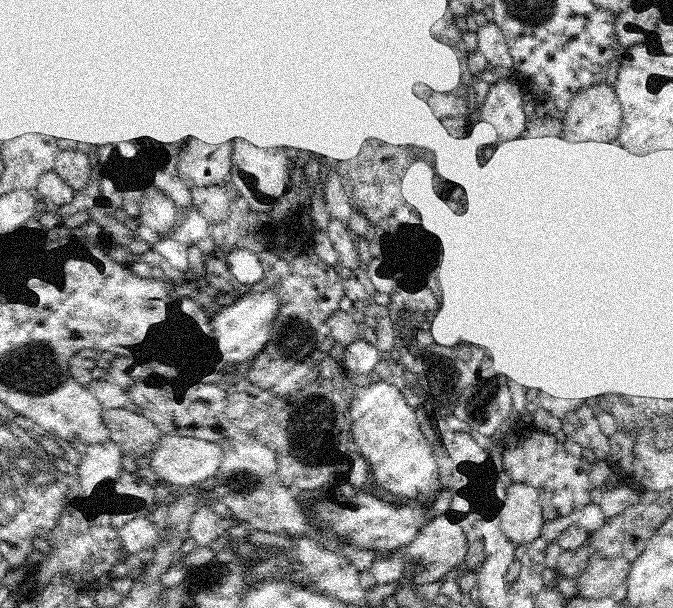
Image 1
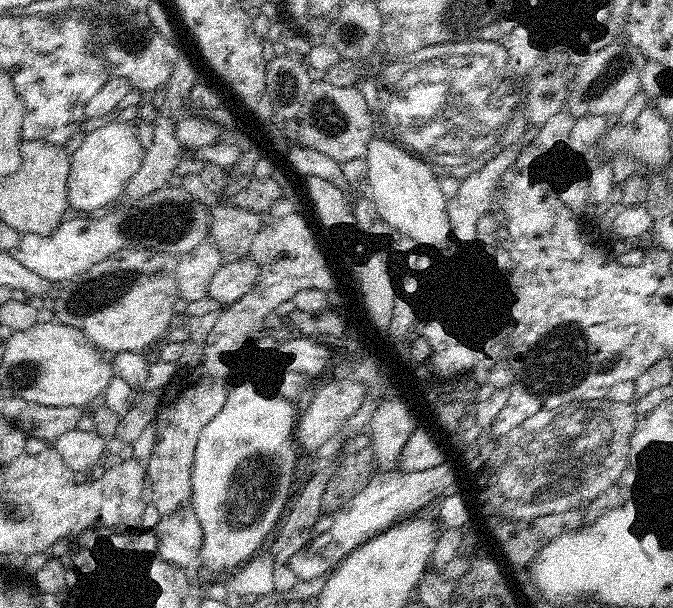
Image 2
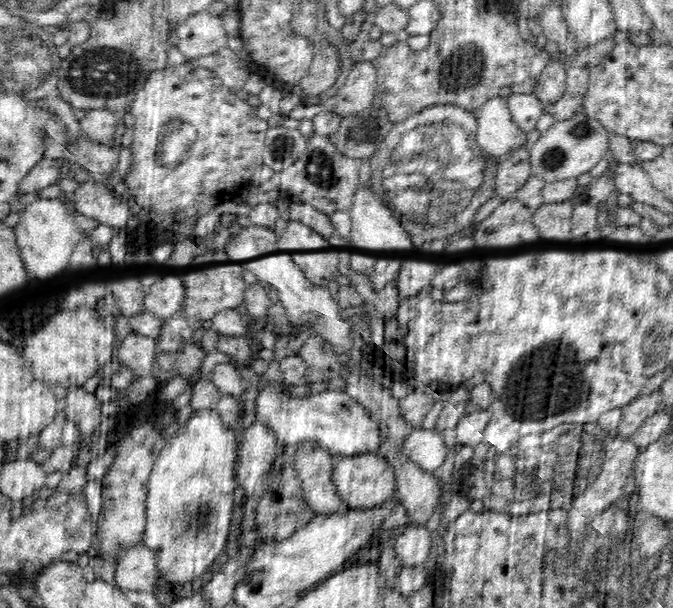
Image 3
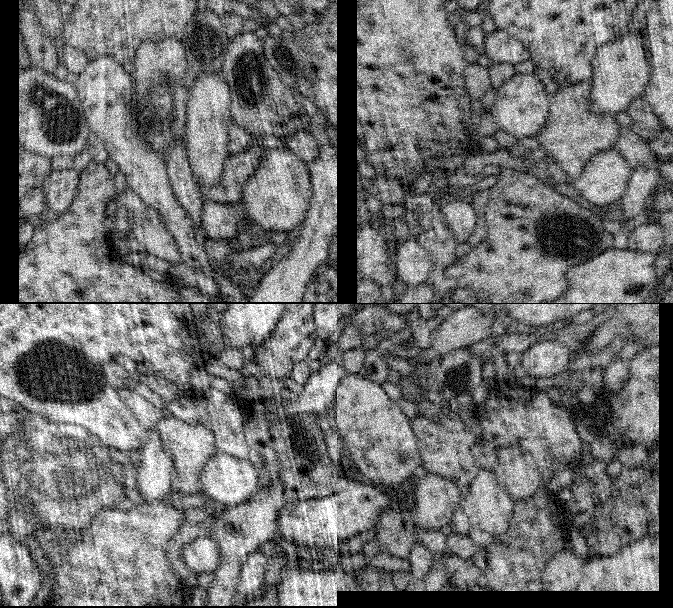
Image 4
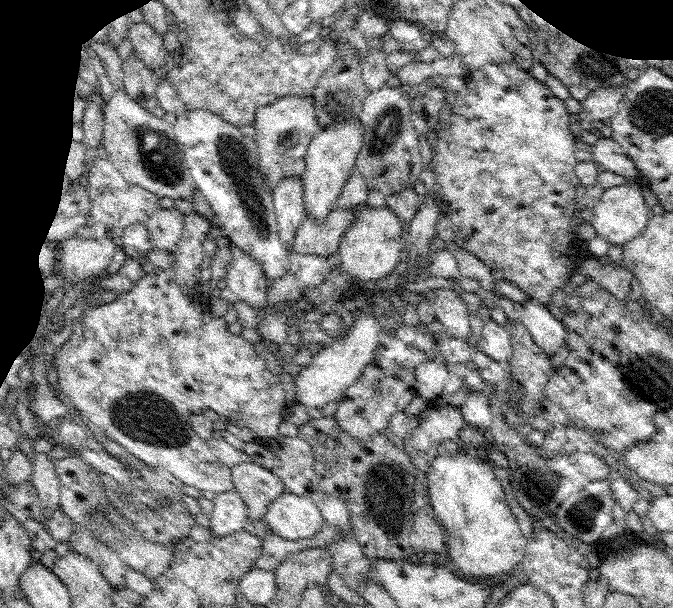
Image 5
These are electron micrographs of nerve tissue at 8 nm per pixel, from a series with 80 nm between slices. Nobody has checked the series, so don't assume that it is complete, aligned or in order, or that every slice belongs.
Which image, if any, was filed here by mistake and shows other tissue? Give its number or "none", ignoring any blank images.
none

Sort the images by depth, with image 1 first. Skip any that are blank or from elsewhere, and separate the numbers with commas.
1, 5, 4, 3, 2

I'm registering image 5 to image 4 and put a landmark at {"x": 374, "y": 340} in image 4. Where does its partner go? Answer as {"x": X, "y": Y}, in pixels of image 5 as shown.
{"x": 499, "y": 427}

